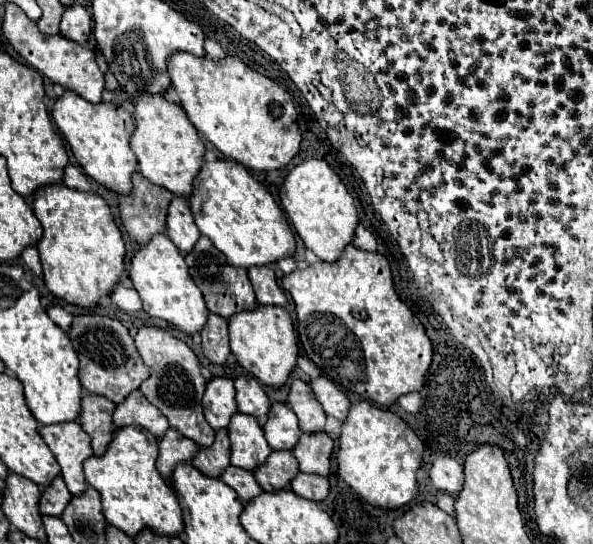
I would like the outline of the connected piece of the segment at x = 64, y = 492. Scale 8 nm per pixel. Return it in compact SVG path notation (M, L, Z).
M56 478L52 482L52 486L44 488L42 492L42 498L40 498L40 512L44 516L56 516L60 518L62 516L62 510L66 508L66 502L70 502L72 494L68 492L66 484L62 478Z

